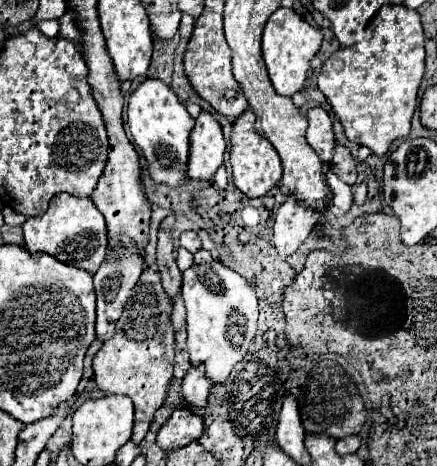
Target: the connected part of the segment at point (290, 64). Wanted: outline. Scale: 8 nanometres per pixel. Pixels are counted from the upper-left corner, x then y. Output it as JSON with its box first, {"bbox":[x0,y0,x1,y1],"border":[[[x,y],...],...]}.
{"bbox":[262,7,324,97],"border":[[[280,7],[278,11],[274,11],[270,15],[270,19],[264,27],[264,35],[262,35],[262,55],[264,55],[268,75],[270,75],[270,81],[276,89],[276,93],[292,97],[296,91],[302,89],[310,61],[318,53],[322,39],[324,39],[322,31],[314,29],[310,23],[306,23],[292,9]]]}

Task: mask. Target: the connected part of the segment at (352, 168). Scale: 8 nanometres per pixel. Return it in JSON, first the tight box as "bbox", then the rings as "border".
{"bbox":[332,145,356,185],"border":[[[336,145],[336,151],[334,151],[334,159],[332,159],[332,171],[348,185],[354,185],[356,183],[356,161],[352,159],[350,151],[342,145]]]}

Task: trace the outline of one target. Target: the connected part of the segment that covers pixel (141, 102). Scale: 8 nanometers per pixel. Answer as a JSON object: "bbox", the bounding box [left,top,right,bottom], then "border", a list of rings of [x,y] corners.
{"bbox":[128,79,194,187],"border":[[[146,79],[128,99],[128,129],[134,143],[144,153],[150,177],[156,183],[176,187],[180,181],[184,181],[192,127],[194,119],[186,111],[186,105],[162,79]]]}

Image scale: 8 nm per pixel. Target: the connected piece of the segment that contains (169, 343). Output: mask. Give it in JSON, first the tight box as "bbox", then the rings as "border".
{"bbox":[94,265,174,445],"border":[[[150,265],[142,271],[132,299],[128,301],[128,305],[124,307],[122,317],[116,323],[116,333],[110,341],[106,341],[102,345],[102,349],[98,351],[98,355],[94,357],[94,381],[98,385],[100,391],[104,393],[122,393],[128,395],[134,403],[134,431],[132,431],[132,439],[136,445],[144,439],[144,435],[148,433],[148,427],[152,423],[154,413],[162,407],[168,387],[170,387],[170,379],[172,379],[172,365],[174,365],[174,325],[170,321],[172,315],[172,299],[168,299],[162,283],[160,283],[160,275],[158,275],[158,267]]]}

